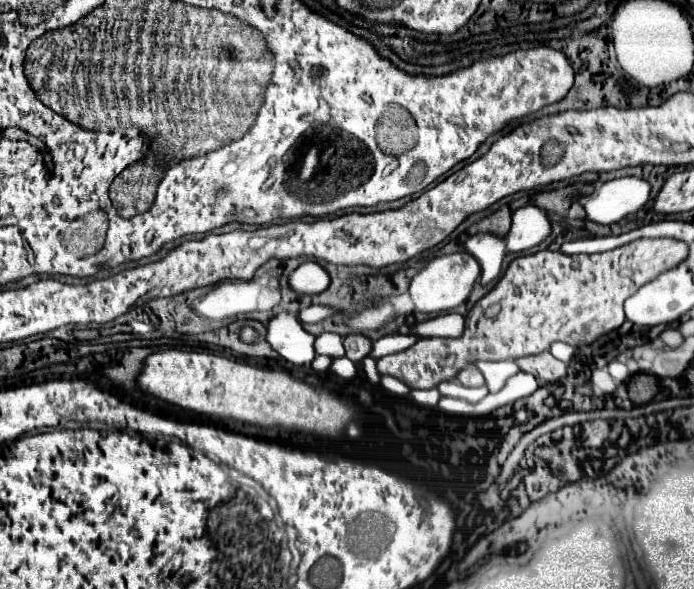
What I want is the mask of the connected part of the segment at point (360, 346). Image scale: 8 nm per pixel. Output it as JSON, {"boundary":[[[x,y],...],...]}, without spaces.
{"boundary":[[[347,335],[343,347],[345,347],[345,355],[353,363],[357,363],[371,351],[371,339],[367,339],[365,335]]]}

